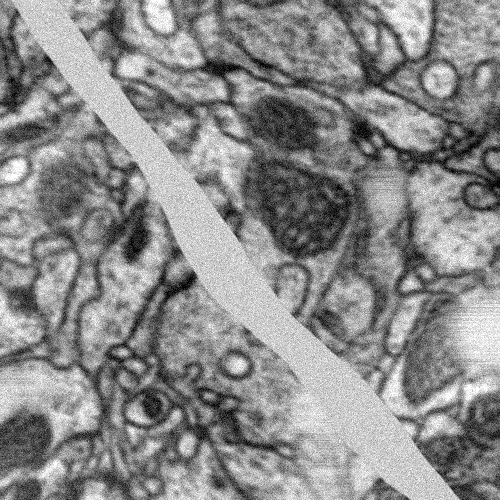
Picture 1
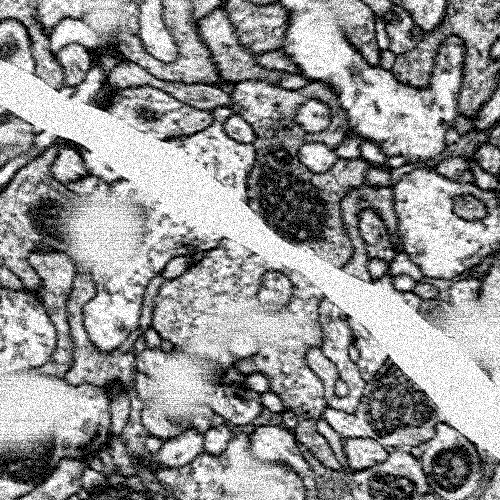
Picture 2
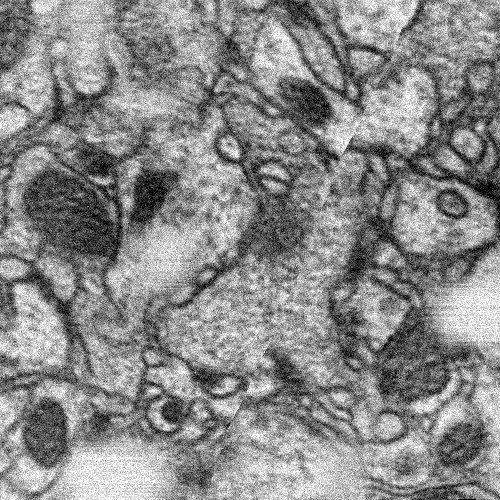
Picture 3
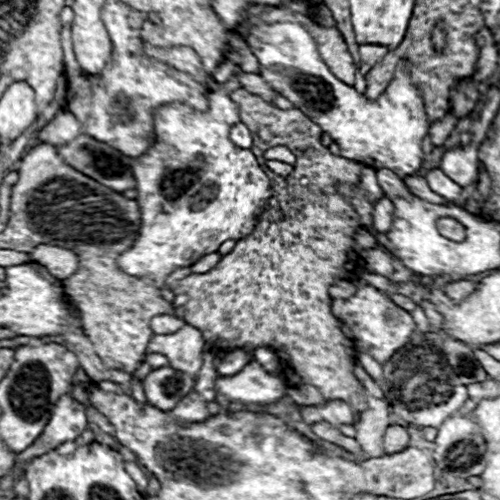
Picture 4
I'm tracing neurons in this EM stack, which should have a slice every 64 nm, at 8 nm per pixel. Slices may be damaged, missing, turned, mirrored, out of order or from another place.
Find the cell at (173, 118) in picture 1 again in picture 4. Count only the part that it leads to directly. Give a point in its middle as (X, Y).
(118, 108)

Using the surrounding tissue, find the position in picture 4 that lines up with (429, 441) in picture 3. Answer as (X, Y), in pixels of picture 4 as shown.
(434, 450)

